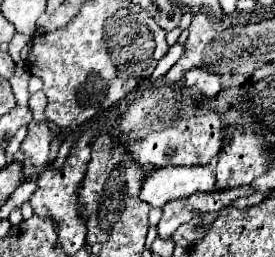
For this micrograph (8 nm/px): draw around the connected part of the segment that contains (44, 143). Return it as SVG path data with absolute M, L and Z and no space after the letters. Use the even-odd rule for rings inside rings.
M36 92L30 96L28 108L32 110L34 120L28 124L28 136L24 138L24 142L20 146L20 152L24 152L34 166L32 178L38 178L44 172L44 168L50 164L48 152L50 152L50 140L52 140L50 128L46 124L46 116L44 116L46 104L38 94L44 94L44 92Z

